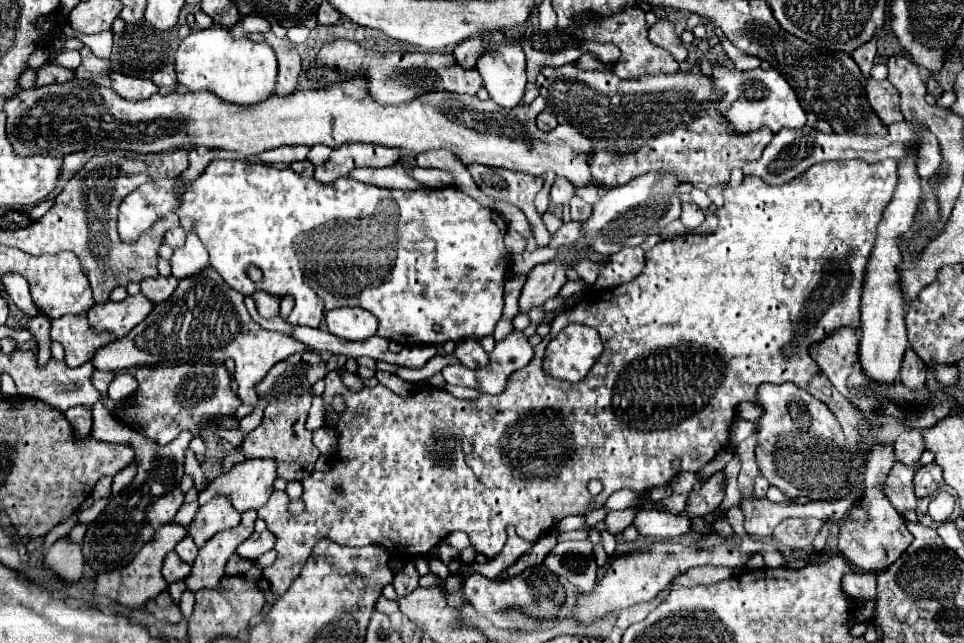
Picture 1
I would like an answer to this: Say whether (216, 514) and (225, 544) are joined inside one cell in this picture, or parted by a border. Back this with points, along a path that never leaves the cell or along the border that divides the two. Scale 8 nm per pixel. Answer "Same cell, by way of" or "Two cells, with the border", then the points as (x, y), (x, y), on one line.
Two cells, with the border (199, 548), (204, 547), (214, 535), (238, 527), (241, 521), (241, 514)

